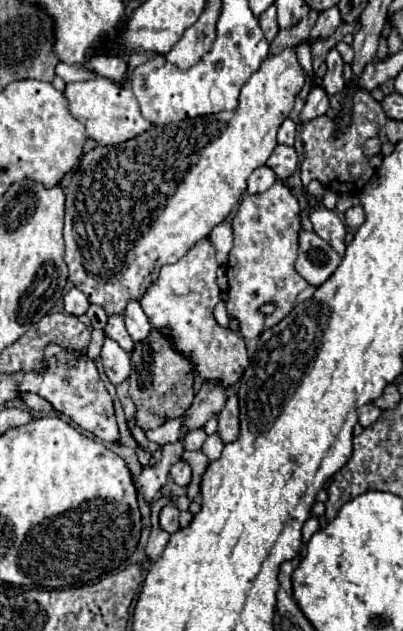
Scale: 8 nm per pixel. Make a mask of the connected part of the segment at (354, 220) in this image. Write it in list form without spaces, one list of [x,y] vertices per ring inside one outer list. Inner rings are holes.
[[[353,206],[353,208],[349,208],[349,210],[345,212],[345,222],[347,222],[349,228],[357,230],[357,228],[365,222],[365,212],[363,212],[363,208],[361,208],[361,206]]]

